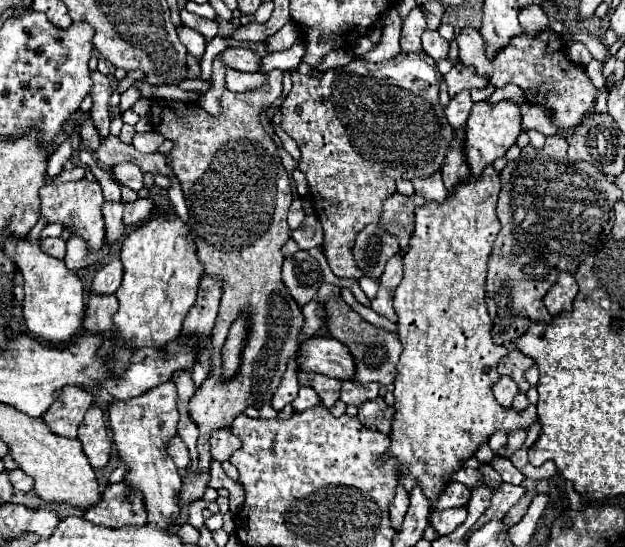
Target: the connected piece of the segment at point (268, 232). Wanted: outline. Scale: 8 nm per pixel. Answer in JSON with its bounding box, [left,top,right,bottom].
[148,70,305,524]

